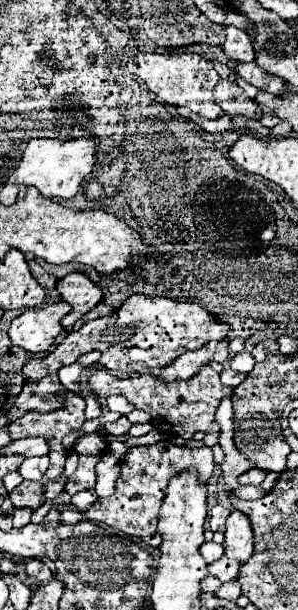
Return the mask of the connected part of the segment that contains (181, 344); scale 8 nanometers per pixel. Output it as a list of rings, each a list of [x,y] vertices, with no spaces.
[[[133,295],[113,315],[87,321],[79,331],[71,331],[45,359],[31,359],[23,367],[23,375],[25,381],[41,379],[45,375],[57,373],[65,365],[75,363],[79,355],[93,349],[101,351],[99,365],[105,369],[123,373],[145,373],[147,369],[167,367],[179,355],[201,349],[213,339],[225,339],[227,331],[227,323],[215,321],[215,317],[203,311],[197,303],[179,303],[165,297],[159,299]]]

